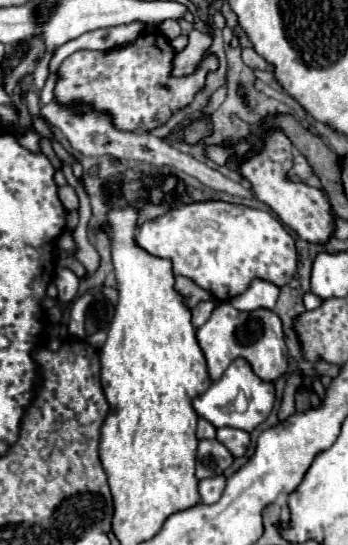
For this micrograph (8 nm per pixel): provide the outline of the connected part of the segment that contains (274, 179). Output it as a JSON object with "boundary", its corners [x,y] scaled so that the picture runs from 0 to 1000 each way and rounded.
{"boundary":[[[776,237],[759,244],[759,266],[718,292],[695,295],[684,314],[718,336],[730,361],[764,372],[816,413],[856,428],[862,439],[891,446],[931,446],[954,431],[954,391],[937,358],[879,336],[845,336],[828,328],[828,314],[839,310],[839,262],[805,237]]]}

